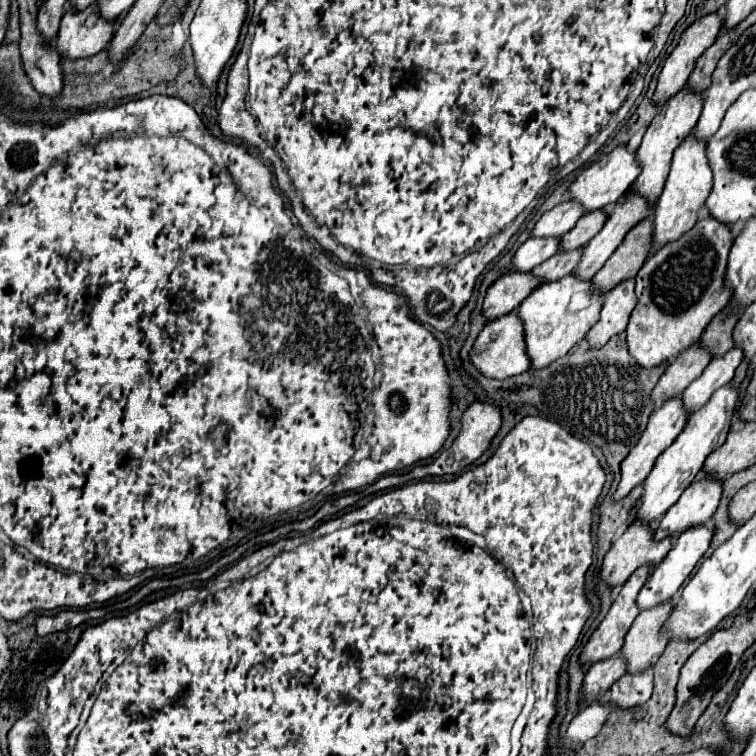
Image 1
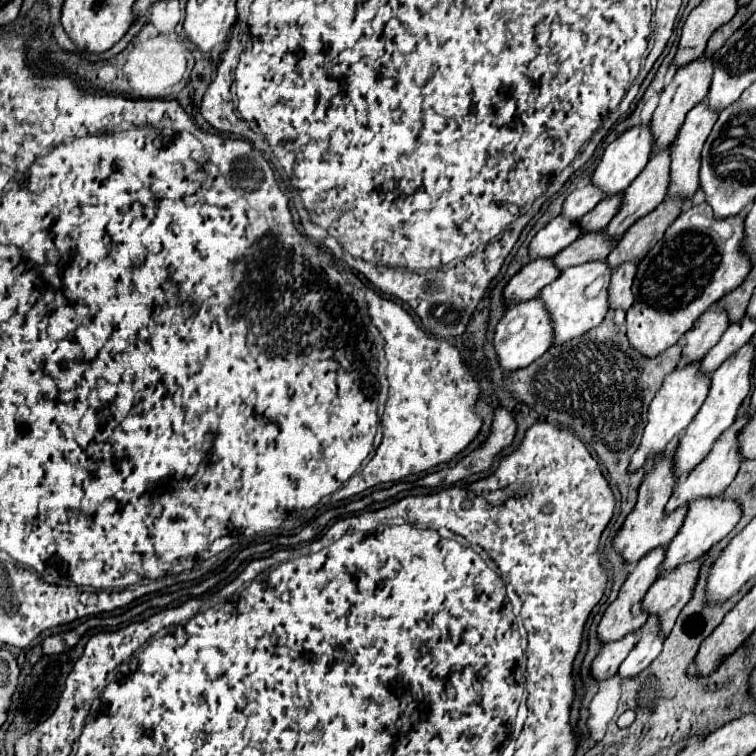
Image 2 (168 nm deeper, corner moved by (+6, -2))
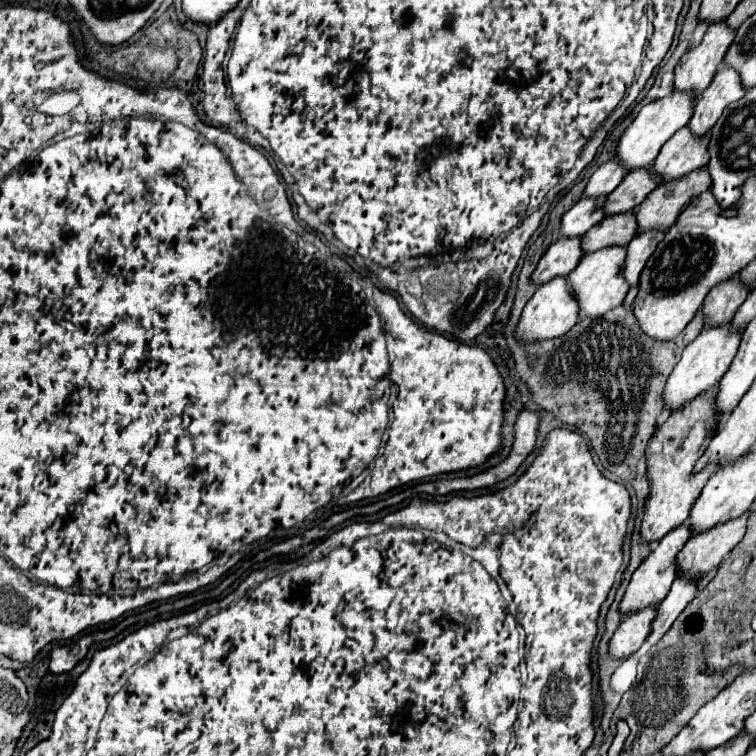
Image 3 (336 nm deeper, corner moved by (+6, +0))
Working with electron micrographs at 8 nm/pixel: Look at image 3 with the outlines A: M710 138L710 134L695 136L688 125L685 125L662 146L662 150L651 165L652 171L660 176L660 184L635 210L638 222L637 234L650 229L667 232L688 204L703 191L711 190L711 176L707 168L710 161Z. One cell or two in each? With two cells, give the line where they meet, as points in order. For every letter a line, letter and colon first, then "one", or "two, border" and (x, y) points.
A: two, border (706, 167), (696, 168), (680, 178), (665, 180), (660, 183)

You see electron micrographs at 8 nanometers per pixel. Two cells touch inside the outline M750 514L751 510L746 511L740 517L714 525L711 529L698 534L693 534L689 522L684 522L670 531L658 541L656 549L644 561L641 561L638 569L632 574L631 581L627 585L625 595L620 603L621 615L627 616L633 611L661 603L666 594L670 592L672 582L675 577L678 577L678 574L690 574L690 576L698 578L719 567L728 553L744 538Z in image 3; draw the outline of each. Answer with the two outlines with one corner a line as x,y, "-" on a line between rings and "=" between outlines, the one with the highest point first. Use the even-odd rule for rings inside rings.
751,510
746,511
740,517
693,534
678,553
679,574
690,574
698,578
719,567
728,553
744,538
750,514
=
689,522
679,525
676,529
665,535
656,549
654,549
644,561
641,561
640,566
632,574
631,581
627,585
625,595
620,603
620,612
622,616
627,616
633,611
638,611
650,605
658,605
665,599
666,594
670,592
672,582
675,577
678,577
679,567
677,564
677,556
681,549
684,548
686,542
693,537
693,530

